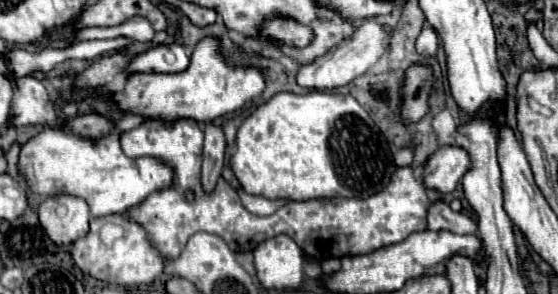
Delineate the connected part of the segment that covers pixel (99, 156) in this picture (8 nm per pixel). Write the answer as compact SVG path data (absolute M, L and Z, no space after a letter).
M125 115L121 117L115 127L101 137L83 137L83 135L75 135L75 133L67 133L61 129L43 129L39 135L35 135L31 141L27 141L21 147L19 153L19 175L25 177L29 189L37 195L59 195L59 193L67 193L67 195L75 195L87 201L89 211L93 217L103 217L103 215L127 215L127 211L131 207L141 205L151 193L157 191L165 191L169 187L173 187L175 183L175 171L173 167L169 167L167 163L163 163L161 159L155 157L139 157L139 159L131 159L121 151L119 145L119 135L123 131L127 131L129 127L137 127L139 123L143 123L145 119L139 115Z

